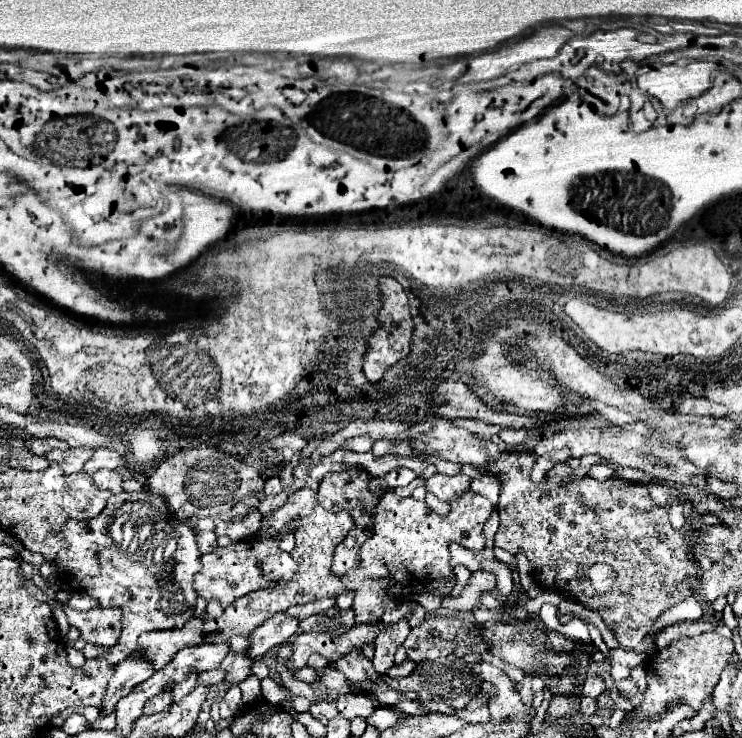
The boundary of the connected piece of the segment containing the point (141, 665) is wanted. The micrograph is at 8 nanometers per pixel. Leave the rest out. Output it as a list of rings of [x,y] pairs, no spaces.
[[[130,654],[124,662],[120,662],[116,666],[116,676],[108,682],[104,698],[102,698],[102,714],[108,716],[114,712],[116,702],[120,698],[124,698],[134,686],[138,686],[140,682],[144,682],[152,672],[152,666],[146,658],[142,658],[140,654]]]

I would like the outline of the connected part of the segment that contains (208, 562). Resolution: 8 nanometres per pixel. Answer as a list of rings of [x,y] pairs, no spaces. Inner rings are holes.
[[[276,514],[262,516],[262,526],[258,532],[258,540],[244,540],[244,542],[232,542],[226,548],[216,548],[210,554],[202,556],[202,570],[194,578],[194,590],[198,596],[210,600],[218,598],[220,604],[226,608],[234,600],[246,596],[248,592],[260,590],[260,588],[270,588],[274,586],[280,578],[288,582],[296,572],[298,564],[288,552],[282,552],[278,546],[278,532],[282,530],[286,522],[278,520]]]

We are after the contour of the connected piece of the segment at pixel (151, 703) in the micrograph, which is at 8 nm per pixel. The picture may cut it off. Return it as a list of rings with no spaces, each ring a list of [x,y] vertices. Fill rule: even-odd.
[[[168,686],[168,688],[162,690],[162,694],[156,694],[156,696],[152,696],[152,698],[146,702],[144,714],[156,714],[156,712],[162,712],[166,706],[170,706],[170,702],[172,702],[172,688]]]

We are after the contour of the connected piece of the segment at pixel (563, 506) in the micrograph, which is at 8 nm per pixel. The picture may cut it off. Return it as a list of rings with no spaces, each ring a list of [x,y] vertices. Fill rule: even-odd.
[[[446,418],[438,420],[430,431],[420,434],[420,437],[420,440],[412,441],[413,449],[417,453],[437,455],[442,460],[486,468],[488,472],[500,476],[500,528],[496,534],[496,546],[508,550],[510,554],[516,554],[516,550],[524,550],[526,558],[534,568],[534,580],[540,590],[558,594],[576,592],[584,606],[594,606],[606,626],[614,632],[622,650],[638,646],[664,610],[696,594],[698,574],[694,554],[690,554],[690,538],[686,538],[688,526],[674,530],[668,516],[670,508],[658,506],[650,498],[650,492],[644,484],[634,484],[622,478],[610,478],[600,482],[586,476],[582,480],[568,482],[562,486],[562,476],[570,474],[570,466],[566,466],[564,462],[556,464],[550,472],[546,472],[540,484],[534,484],[530,480],[534,454],[503,454],[491,440],[472,436],[468,430],[452,426],[452,422]]]

